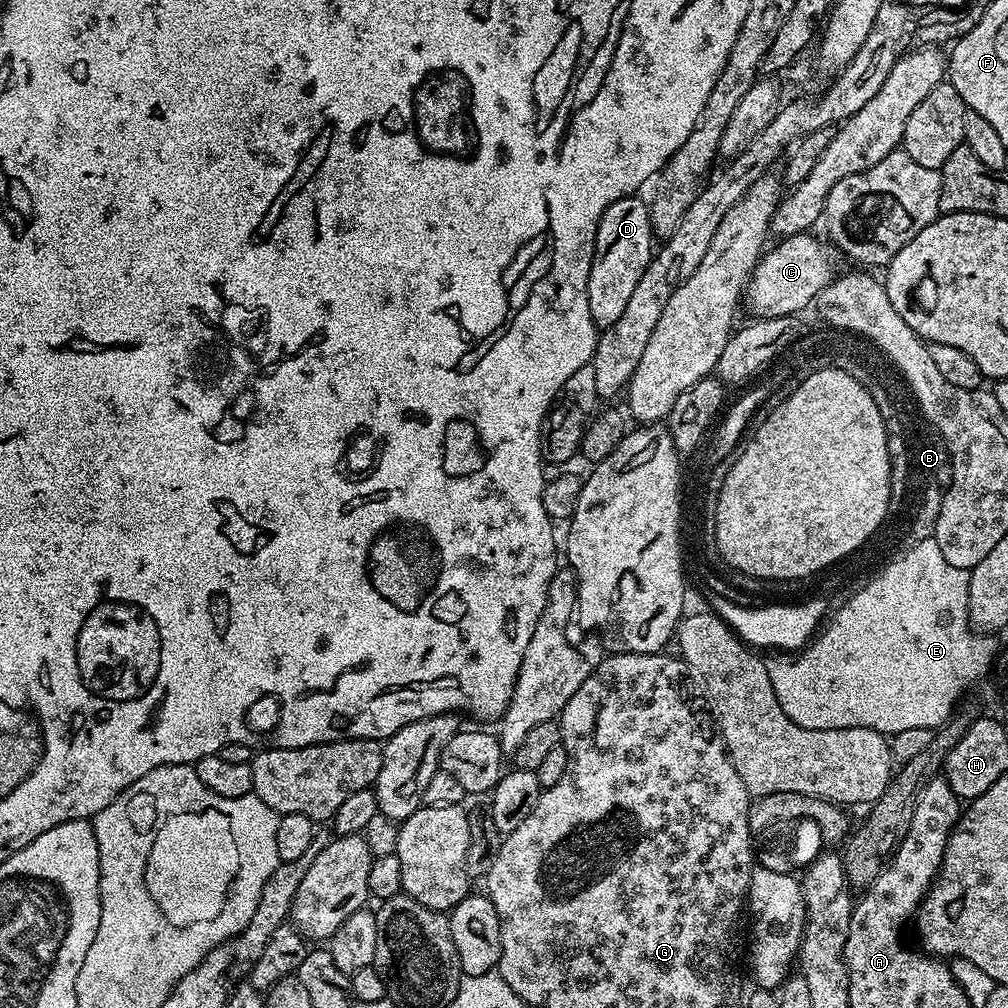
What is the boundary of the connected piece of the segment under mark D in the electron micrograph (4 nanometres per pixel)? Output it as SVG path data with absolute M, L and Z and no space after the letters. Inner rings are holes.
M636 194L624 196L611 204L598 222L594 258L588 279L588 301L590 318L600 330L614 326L614 322L622 318L634 289L642 279L642 270L646 270L654 255L654 237L648 213L650 204L647 199L640 198Z

